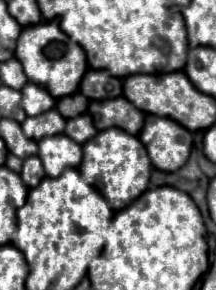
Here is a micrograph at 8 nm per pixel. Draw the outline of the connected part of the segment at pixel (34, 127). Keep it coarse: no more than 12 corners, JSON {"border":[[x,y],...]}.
{"border":[[56,113],[28,117],[22,123],[24,135],[38,141],[62,133],[66,119]]}

